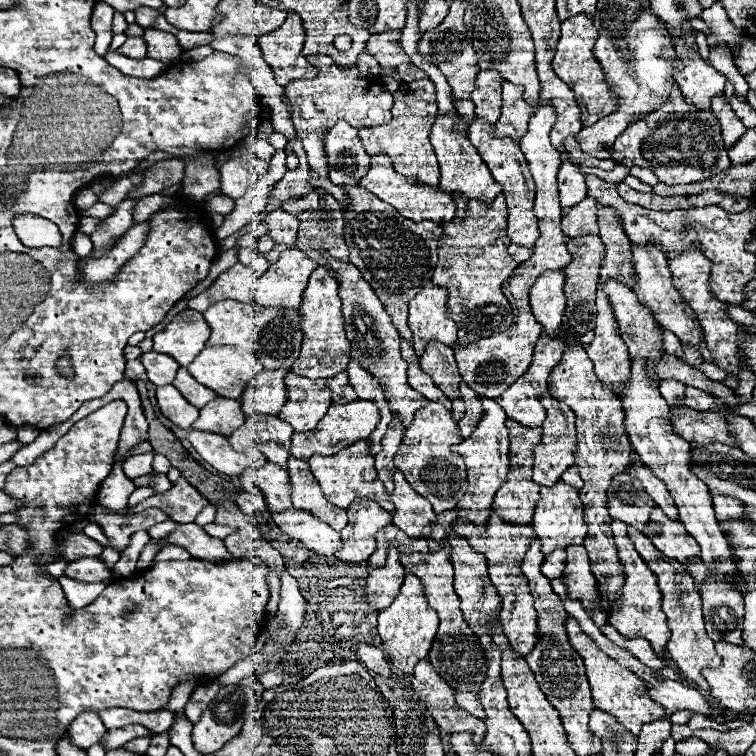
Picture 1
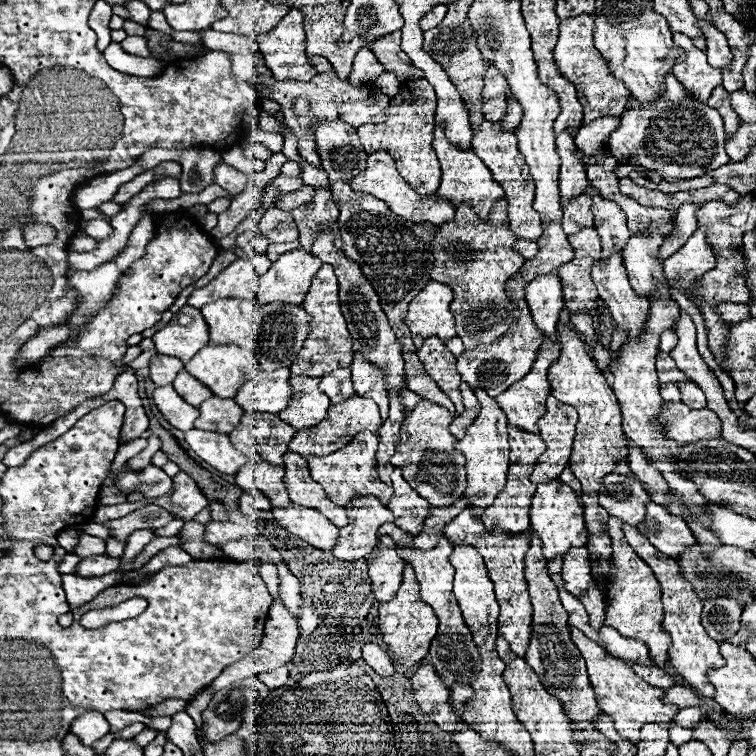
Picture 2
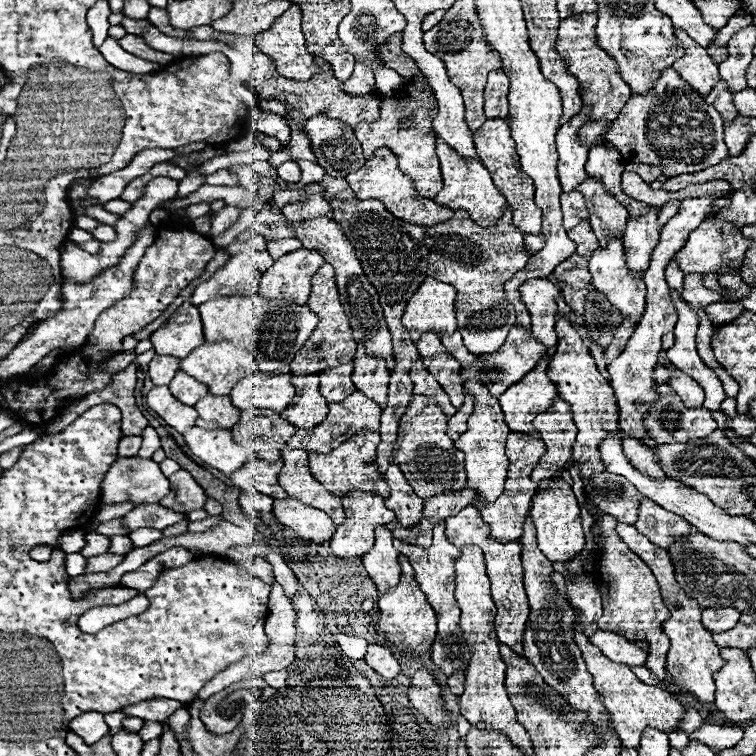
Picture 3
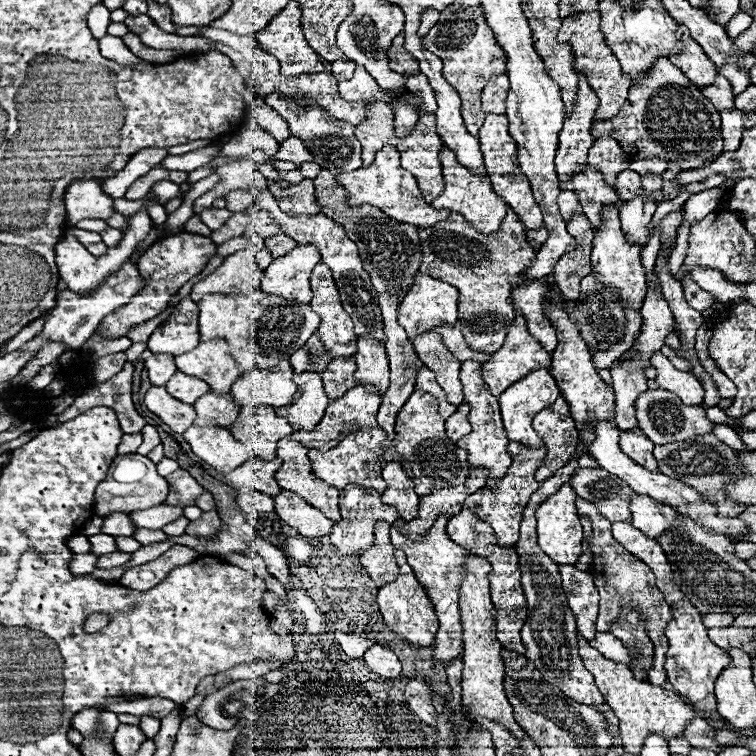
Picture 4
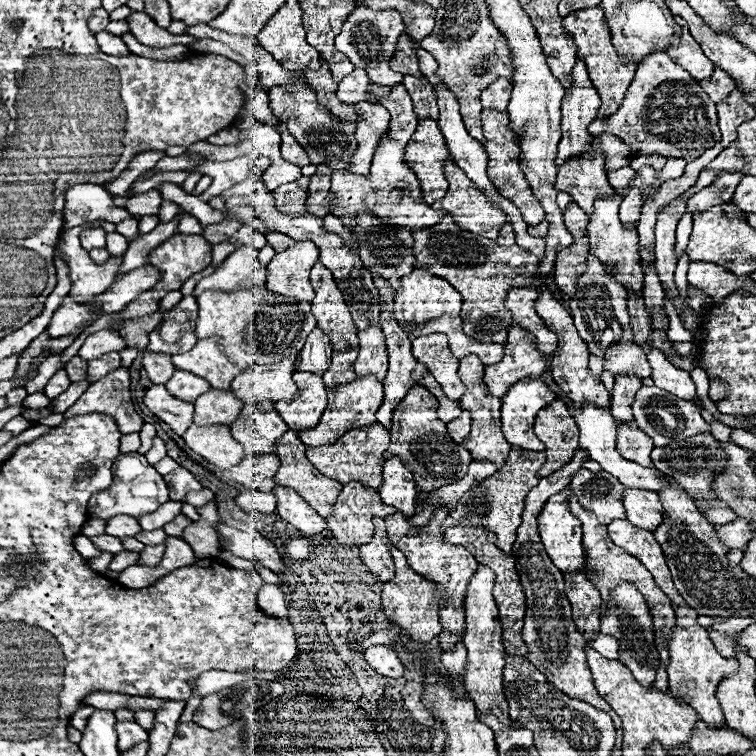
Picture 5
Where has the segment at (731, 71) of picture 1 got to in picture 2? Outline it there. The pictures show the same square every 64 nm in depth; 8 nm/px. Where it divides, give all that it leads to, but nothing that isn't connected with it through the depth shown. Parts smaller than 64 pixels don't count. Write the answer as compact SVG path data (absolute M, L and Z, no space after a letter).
M698 18L698 26L706 34L706 44L708 44L706 56L708 56L708 62L712 66L720 68L720 70L728 68L732 64L732 52L728 48L726 36L722 32L718 32L712 24L706 24L706 20L700 20Z

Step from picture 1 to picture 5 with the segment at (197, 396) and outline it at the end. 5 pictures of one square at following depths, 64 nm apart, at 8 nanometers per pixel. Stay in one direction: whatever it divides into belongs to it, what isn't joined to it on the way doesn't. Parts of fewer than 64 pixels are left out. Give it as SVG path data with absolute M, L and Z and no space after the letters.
M176 370L176 374L166 382L166 390L178 400L194 402L198 398L198 394L204 394L206 390L210 390L210 384L196 374Z

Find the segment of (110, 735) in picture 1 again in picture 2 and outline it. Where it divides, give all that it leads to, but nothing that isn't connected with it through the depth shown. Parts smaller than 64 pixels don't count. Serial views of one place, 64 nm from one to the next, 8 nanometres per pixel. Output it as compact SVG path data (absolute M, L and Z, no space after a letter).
M136 722L136 724L130 724L130 726L126 726L126 728L122 728L122 730L118 730L116 734L114 734L114 738L122 738L122 740L132 740L134 736L138 736L140 732L144 730L144 726L140 724L140 722Z

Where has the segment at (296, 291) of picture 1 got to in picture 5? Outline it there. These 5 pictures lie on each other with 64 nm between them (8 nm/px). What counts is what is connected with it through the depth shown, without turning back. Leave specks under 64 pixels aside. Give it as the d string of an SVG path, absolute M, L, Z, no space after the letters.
M296 242L288 250L276 254L266 266L266 288L270 292L312 302L314 290L310 286L310 270L318 262L318 248L312 242Z

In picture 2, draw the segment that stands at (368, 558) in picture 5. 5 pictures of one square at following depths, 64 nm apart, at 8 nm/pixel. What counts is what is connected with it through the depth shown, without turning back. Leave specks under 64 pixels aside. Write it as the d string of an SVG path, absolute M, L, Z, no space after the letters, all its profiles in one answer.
M382 536L382 544L378 546L378 550L380 554L368 560L368 576L376 602L384 604L394 598L398 586L402 584L404 560L396 554L396 544L394 540L390 540L390 536Z

